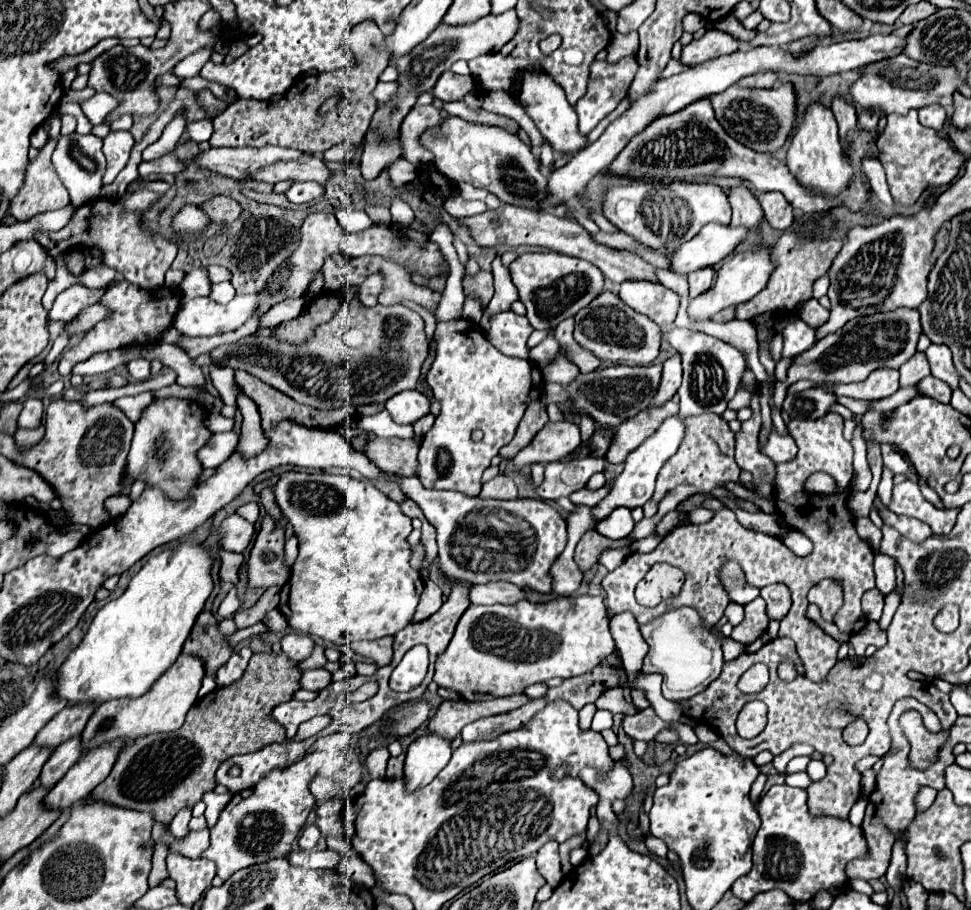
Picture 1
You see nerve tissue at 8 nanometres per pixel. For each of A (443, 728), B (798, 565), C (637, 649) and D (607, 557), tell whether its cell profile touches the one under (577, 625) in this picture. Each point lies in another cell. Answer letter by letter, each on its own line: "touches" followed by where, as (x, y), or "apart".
A: touches (489, 699)
B: touches (606, 608)
C: touches (610, 633)
D: apart

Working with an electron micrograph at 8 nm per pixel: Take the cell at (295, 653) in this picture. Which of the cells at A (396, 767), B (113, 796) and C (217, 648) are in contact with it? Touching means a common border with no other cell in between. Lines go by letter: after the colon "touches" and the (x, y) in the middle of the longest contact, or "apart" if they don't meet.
A: apart
B: touches (288, 658)
C: apart

